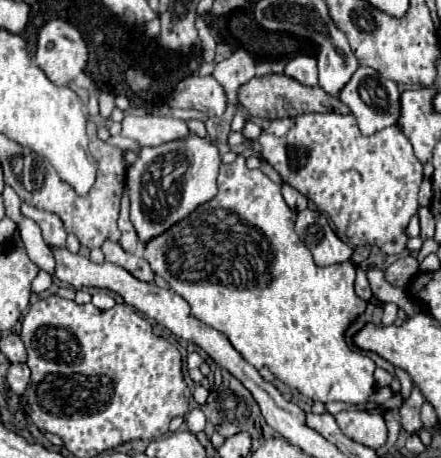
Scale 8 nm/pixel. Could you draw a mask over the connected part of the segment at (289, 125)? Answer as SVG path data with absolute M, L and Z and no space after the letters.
M310 113L292 119L272 121L260 135L264 159L280 173L282 181L306 195L326 213L342 241L350 245L376 245L388 255L398 255L406 249L406 227L410 217L418 211L418 187L422 183L422 163L416 159L408 137L398 127L382 129L370 137L358 131L352 115L340 113Z

